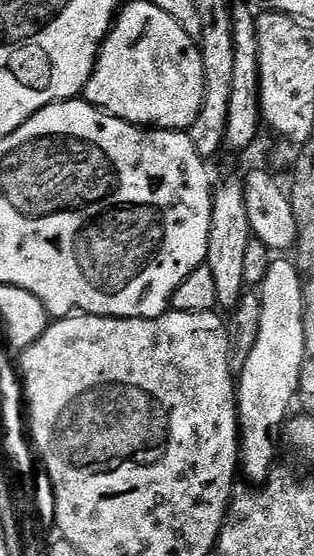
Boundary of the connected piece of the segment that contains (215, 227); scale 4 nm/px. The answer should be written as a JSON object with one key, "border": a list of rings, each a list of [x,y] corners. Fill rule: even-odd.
{"border":[[[226,179],[214,187],[214,204],[210,210],[210,228],[208,229],[208,253],[205,267],[212,269],[212,278],[216,281],[218,307],[232,309],[241,301],[247,290],[244,281],[244,260],[248,250],[248,241],[252,238],[248,209],[244,201],[246,192],[243,180]]]}

